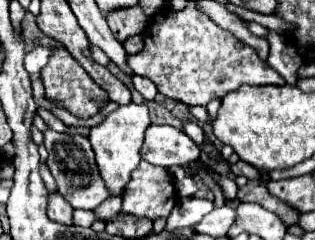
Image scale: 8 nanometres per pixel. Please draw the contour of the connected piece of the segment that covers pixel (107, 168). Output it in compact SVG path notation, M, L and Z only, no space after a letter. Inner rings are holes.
M126 104L118 106L114 112L110 112L98 126L90 130L90 144L96 154L96 164L100 168L100 176L106 182L106 188L112 196L120 196L124 192L124 186L128 184L130 172L140 162L140 146L144 142L144 130L150 126L148 108L144 104Z

